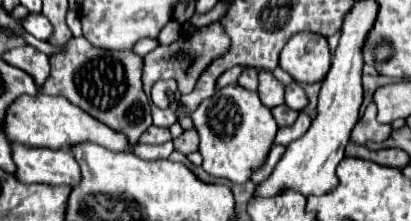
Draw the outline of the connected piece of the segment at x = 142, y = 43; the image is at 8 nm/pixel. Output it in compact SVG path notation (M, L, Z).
M139 39L139 41L133 45L133 51L135 51L137 55L145 57L145 55L147 55L149 51L153 51L157 45L159 45L159 43L157 43L155 39Z

